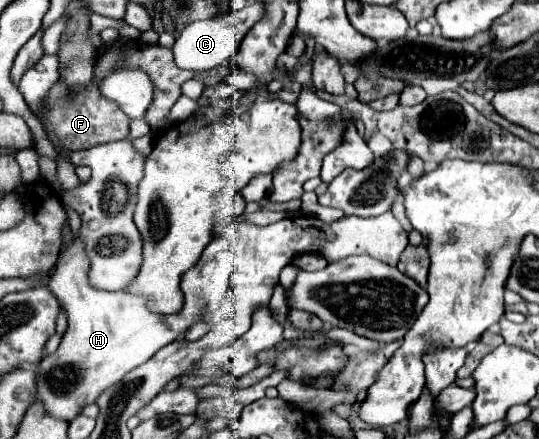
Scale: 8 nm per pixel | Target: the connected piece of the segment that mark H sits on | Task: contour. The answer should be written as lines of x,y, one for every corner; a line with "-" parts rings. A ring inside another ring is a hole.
74,236
74,240
60,252
46,284
60,302
60,308
66,312
68,330
62,336
58,350
38,364
40,382
36,374
36,386
38,398
44,402
46,410
66,422
74,420
86,404
92,404
106,388
120,382
130,370
148,362
160,348
184,336
190,324
206,320
218,306
212,304
212,294
206,288
212,272
208,272
208,266
202,260
182,276
182,310
168,316
148,312
146,300
132,292
92,288
88,268
90,260
84,252
84,242
80,236

